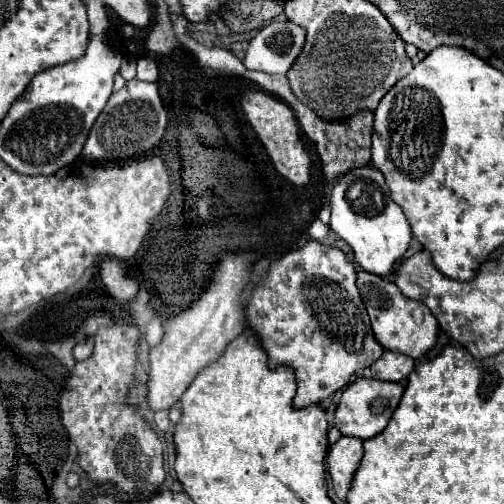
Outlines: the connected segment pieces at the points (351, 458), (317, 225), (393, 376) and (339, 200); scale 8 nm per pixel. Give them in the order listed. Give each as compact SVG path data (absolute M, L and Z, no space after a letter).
M340 437L328 451L328 471L334 481L334 491L340 499L346 499L354 473L362 461L362 441L356 437Z
M316 219L312 225L310 225L310 237L312 239L324 239L326 235L328 235L328 231L330 231L330 227L326 225L326 223L322 223L320 219Z
M384 351L382 357L370 369L372 369L372 377L374 379L400 383L400 381L404 381L412 373L414 359L412 357L406 357L402 353Z
M360 167L352 173L346 173L332 189L330 207L330 227L334 233L338 233L340 239L344 239L352 247L356 263L368 273L380 277L390 275L394 263L406 253L412 231L402 209L392 199L384 175L372 167Z

